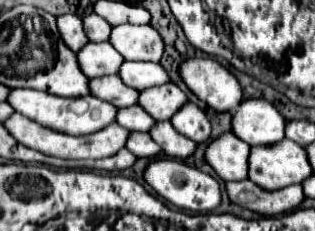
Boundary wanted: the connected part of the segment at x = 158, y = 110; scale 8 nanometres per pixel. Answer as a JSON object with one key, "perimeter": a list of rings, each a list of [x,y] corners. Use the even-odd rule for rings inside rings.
{"perimeter":[[[157,85],[153,89],[143,89],[141,91],[141,101],[137,101],[141,109],[145,109],[155,121],[169,121],[173,113],[187,103],[185,93],[173,85]]]}

